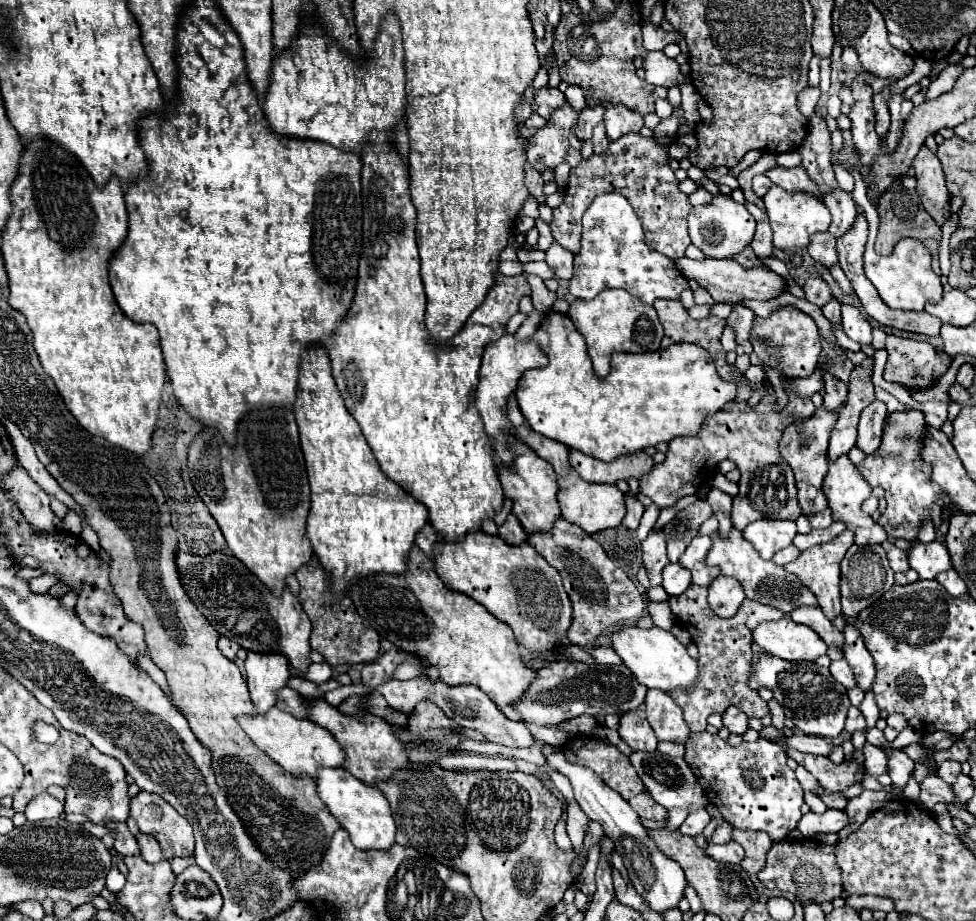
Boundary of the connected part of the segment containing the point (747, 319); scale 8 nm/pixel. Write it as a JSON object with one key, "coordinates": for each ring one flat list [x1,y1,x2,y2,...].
{"coordinates":[[738,303,732,305,732,313,730,317,726,319,726,325,734,329,736,333,736,343,742,345,746,354,753,352,753,347,748,337,750,337,750,327,752,327,752,319,754,319,754,313]]}

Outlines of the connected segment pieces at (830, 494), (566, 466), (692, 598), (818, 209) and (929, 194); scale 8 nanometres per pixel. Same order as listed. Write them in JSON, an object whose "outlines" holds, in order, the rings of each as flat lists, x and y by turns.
{"outlines":[[[842,455,840,459,828,463,828,473,826,473,826,477,824,477,822,491,824,491,826,499,828,499,828,507,830,507,830,511,832,511,832,519,834,519,834,521,844,521,846,527,854,531,856,545,872,545,872,543,882,543,882,541,886,541,886,531,884,531,878,523,874,523,870,515,862,513,862,509,860,509,862,501,864,501,866,497,870,497,872,489,870,489,870,485,862,479,862,475,858,473,858,469,854,467,854,463,852,463,846,455]],[[512,397,510,403,508,403,508,419,510,423,516,427,518,431,518,437,528,445,532,447,538,457,546,459,554,471,556,471,556,479,558,479,558,485,560,485,560,491,558,491,558,501,560,501,560,509,562,509,562,517,568,519,570,523,578,525,580,529,584,529,588,535,592,533,598,533,598,531,604,531,604,529,610,529,610,527,618,527,626,515,626,505,624,505,624,493,618,491,616,485,594,485,594,483,588,483,584,481,572,467,570,467,570,461,568,461,568,449,554,441,554,439,546,439,542,435,538,435,536,431,532,431,524,419,524,415,520,413,520,407,516,403,516,399]],[[690,585,682,595,668,597,672,613,678,617,680,625,690,631,698,651,698,681,690,685,688,689,670,691,670,697,678,707,684,711,686,723,692,727,692,731,704,731,706,719,712,713,724,713,730,705,744,711,748,717,764,717,768,715,766,701,758,695,758,691,750,689,746,685,750,673,752,673,752,627,754,623,770,621,774,617,784,619,784,613,774,607,766,607,764,603,754,603,752,599,744,599,738,613,732,619,720,619,710,611,710,605,706,601,708,589]],[[772,185,770,191,764,195,764,203,766,203,766,213,770,217,770,225,772,225,772,233,774,233,774,247,782,249,782,251,796,251,808,245,810,235,812,233,820,233,826,231,830,227,830,211,826,209,824,201,812,193,804,193,804,191,784,191,778,185]],[[922,147,920,153,914,157,912,167,916,169,916,179,918,179,918,195,930,213,930,217,938,223,944,225,950,217,950,191,946,189,946,179,944,171,940,167,940,161,936,155,930,153,930,149]]]}

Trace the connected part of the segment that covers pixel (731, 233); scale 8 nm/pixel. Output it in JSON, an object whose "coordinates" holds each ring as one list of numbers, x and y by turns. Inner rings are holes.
{"coordinates":[[714,195,708,205,692,207,688,215,688,225,690,225,690,239,692,243,712,259,730,259,740,251,740,247,750,245,756,229,754,217,746,211,744,205,736,203,730,195]]}

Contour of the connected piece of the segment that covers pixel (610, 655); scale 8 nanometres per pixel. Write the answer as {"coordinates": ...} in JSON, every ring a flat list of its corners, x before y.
{"coordinates":[[597,646,590,652,596,664,599,665,620,665,622,660,610,646]]}

